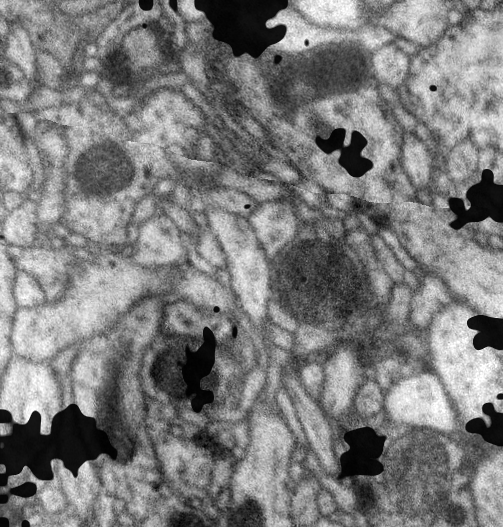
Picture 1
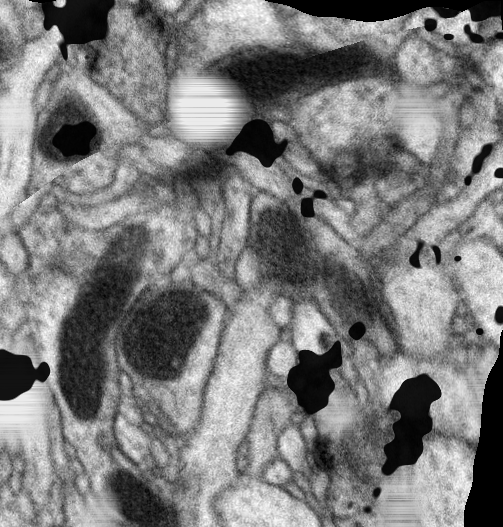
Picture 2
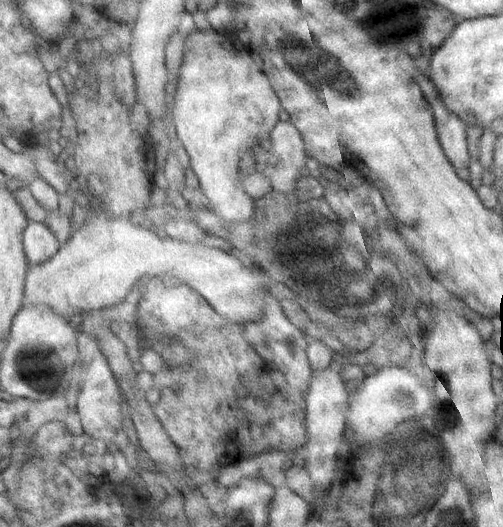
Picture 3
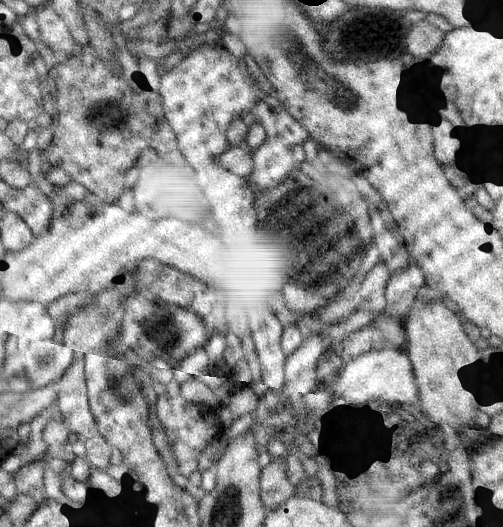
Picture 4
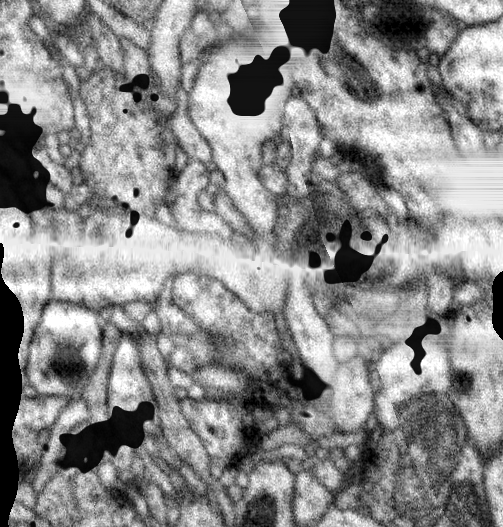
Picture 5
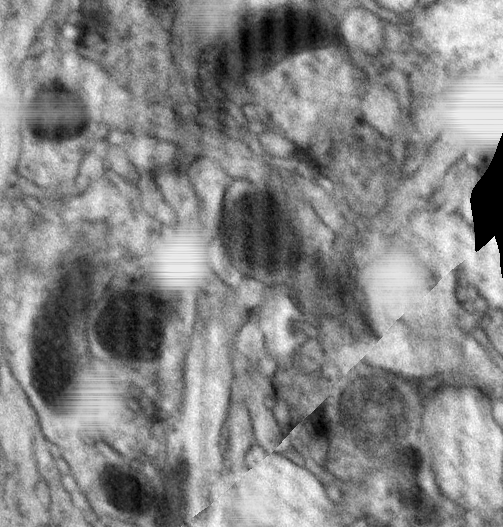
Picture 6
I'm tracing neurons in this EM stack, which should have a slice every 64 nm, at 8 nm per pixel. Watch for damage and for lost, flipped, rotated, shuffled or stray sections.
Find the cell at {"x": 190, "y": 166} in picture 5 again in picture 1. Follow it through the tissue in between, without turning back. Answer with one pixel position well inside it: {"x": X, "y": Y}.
{"x": 158, "y": 245}

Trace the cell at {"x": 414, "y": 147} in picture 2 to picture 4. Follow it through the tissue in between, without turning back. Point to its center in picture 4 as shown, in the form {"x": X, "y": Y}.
{"x": 445, "y": 143}

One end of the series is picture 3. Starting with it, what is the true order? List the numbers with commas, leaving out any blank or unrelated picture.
3, 5, 4, 1, 6, 2

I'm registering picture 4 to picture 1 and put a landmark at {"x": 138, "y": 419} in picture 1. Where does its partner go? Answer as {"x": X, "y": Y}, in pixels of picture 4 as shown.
{"x": 140, "y": 376}

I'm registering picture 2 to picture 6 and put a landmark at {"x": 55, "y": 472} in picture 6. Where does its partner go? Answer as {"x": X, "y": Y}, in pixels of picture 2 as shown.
{"x": 71, "y": 474}

